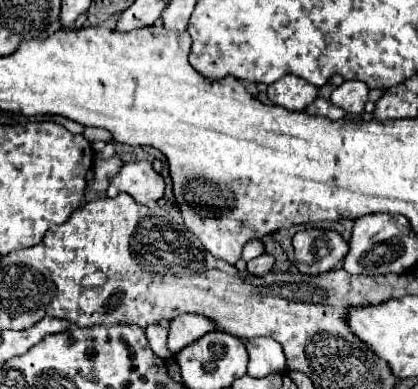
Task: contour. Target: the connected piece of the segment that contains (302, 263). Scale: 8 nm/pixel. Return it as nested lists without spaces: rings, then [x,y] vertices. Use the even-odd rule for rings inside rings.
[[[308,228],[294,236],[296,266],[302,274],[316,276],[336,268],[348,250],[348,240],[344,240],[336,230]]]

